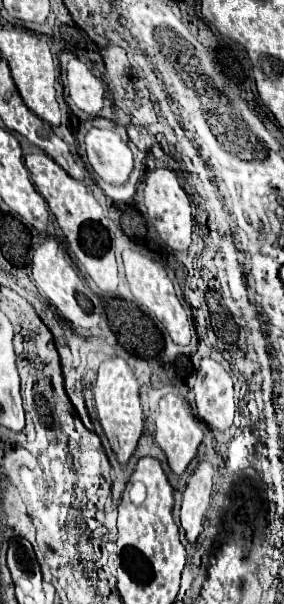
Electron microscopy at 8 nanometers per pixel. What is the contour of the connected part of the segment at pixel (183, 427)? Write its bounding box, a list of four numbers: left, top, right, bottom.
[154,393,202,475]

